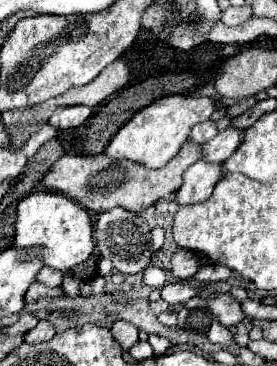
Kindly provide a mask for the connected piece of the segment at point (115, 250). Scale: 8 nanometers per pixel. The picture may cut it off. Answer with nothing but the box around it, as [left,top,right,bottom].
[94,208,154,274]

